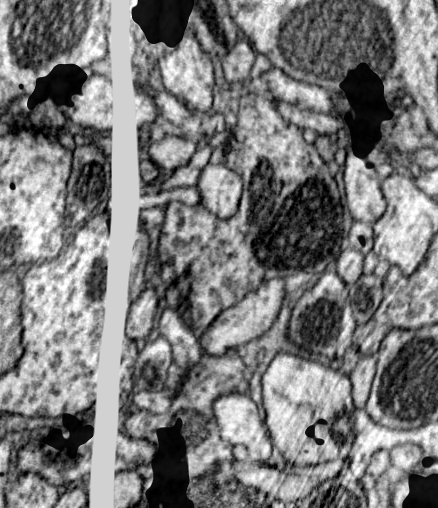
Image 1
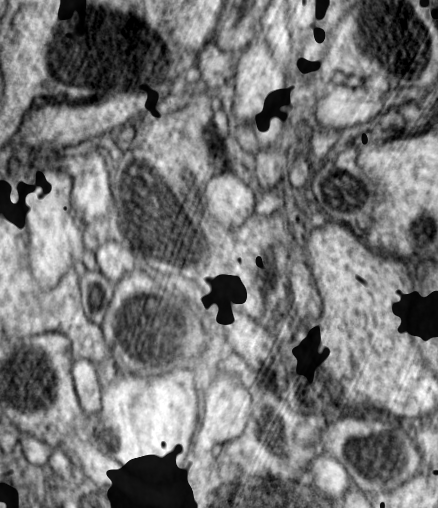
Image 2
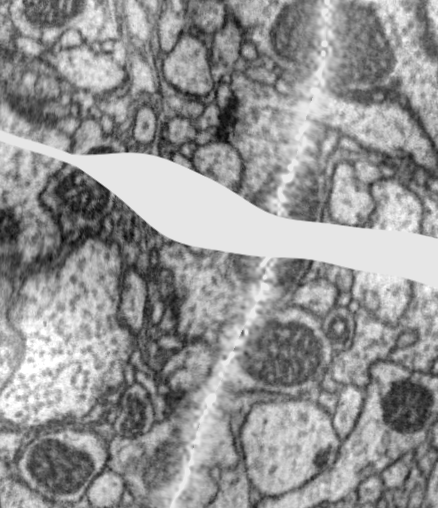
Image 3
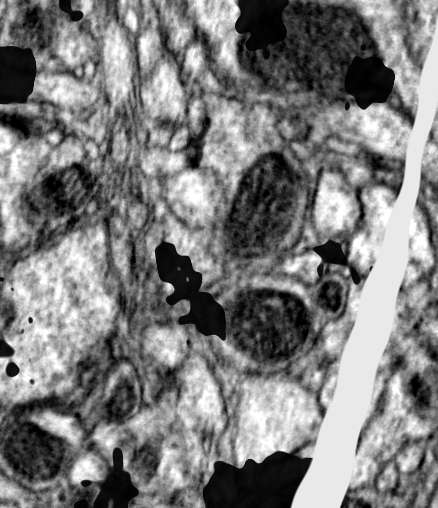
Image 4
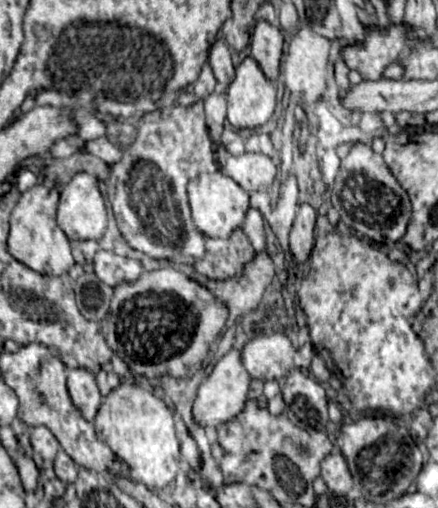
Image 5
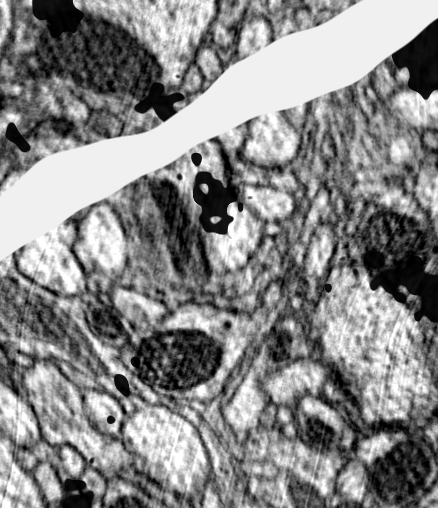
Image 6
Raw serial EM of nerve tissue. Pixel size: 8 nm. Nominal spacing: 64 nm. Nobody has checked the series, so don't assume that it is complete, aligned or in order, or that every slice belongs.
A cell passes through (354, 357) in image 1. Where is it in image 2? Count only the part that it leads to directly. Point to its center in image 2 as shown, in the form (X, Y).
(107, 373)

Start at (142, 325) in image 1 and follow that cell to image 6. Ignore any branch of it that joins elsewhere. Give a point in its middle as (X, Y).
(317, 259)

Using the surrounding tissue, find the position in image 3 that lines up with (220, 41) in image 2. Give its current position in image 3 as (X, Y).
(224, 21)

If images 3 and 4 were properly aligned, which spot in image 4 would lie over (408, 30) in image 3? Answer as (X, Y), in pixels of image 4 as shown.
(398, 29)

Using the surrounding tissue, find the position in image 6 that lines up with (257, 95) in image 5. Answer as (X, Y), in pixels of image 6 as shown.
(281, 133)

